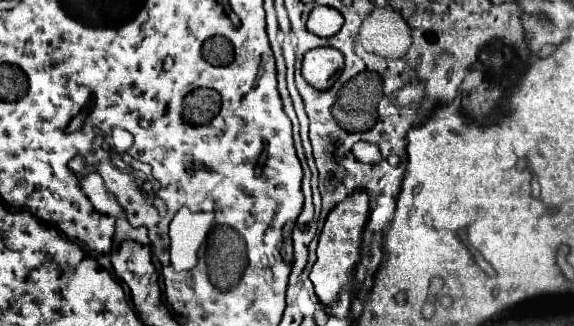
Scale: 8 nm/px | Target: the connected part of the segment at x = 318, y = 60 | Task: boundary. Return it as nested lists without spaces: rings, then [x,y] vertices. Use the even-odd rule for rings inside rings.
[[[312,49],[302,61],[302,77],[320,91],[326,91],[336,83],[338,69],[342,69],[342,55],[336,49]]]

